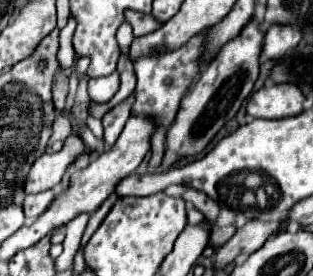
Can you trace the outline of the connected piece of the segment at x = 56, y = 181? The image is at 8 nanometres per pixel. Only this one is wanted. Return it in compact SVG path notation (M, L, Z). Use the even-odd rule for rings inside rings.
M70 135L58 153L44 153L38 157L26 179L26 193L40 193L58 187L68 167L74 165L82 153L92 153L92 149L86 147L78 135Z

